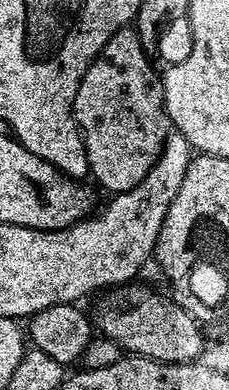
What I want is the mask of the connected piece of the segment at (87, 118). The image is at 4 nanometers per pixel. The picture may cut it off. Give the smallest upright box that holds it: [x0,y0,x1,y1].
[74,26,168,193]

